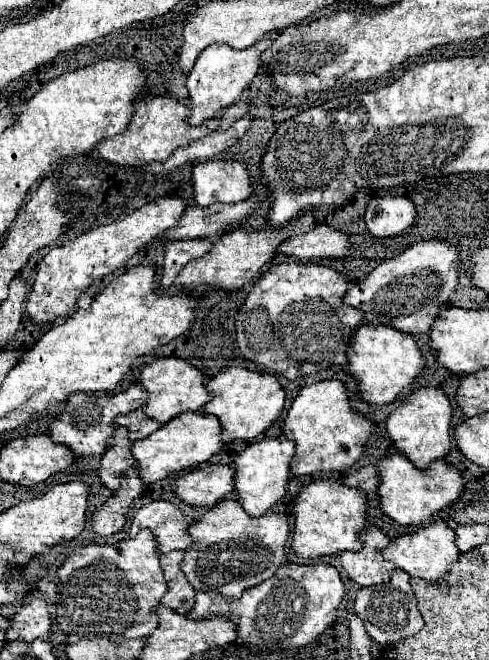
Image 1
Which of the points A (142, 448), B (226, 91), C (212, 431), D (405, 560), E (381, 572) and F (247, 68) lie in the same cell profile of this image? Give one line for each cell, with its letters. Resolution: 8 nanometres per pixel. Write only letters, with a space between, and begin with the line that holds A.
A C
B F
D
E

